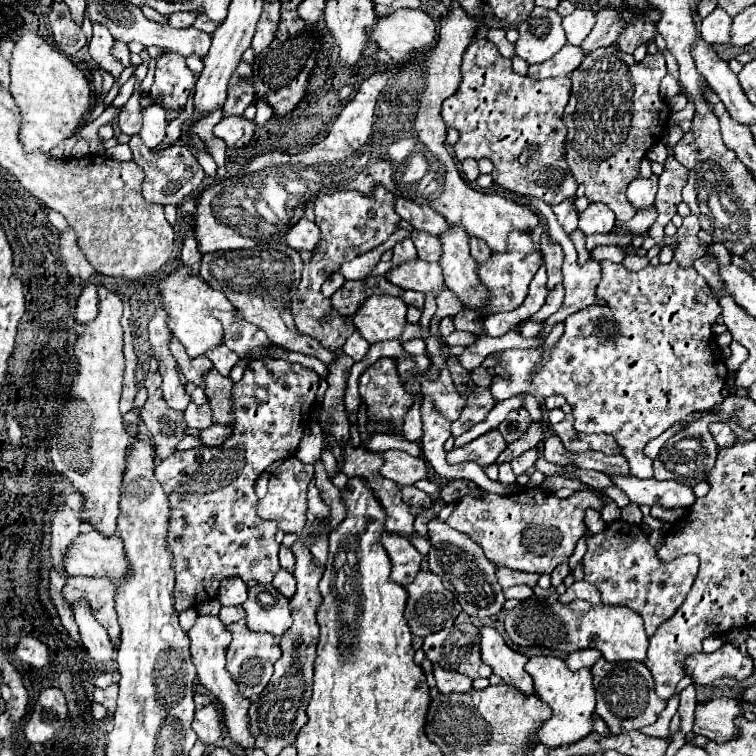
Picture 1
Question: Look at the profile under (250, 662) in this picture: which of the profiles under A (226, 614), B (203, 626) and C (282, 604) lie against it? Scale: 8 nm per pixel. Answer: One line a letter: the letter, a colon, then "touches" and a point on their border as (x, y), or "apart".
A: touches (236, 621)
B: touches (226, 668)
C: touches (259, 631)

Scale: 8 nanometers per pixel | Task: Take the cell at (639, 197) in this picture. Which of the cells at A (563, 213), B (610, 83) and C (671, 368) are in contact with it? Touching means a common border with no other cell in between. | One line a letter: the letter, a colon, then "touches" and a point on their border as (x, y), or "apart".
A: apart
B: touches (626, 194)
C: apart

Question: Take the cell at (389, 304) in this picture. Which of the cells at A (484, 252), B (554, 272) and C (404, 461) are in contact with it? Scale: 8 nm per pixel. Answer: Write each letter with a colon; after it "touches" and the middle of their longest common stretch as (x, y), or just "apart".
A: apart
B: apart
C: apart

